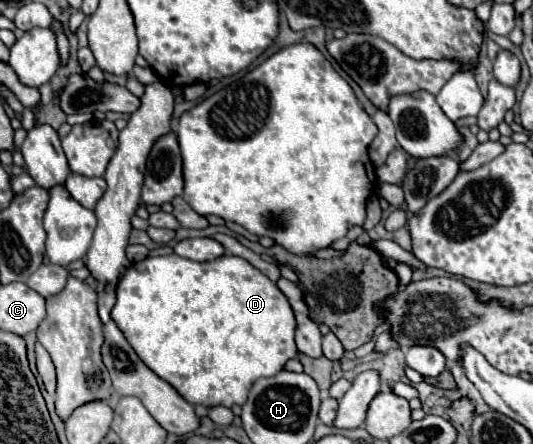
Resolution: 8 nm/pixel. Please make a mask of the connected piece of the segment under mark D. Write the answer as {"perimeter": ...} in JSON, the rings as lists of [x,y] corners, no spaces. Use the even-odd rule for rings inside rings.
{"perimeter":[[[176,253],[170,255],[158,255],[158,257],[146,257],[138,263],[134,263],[124,277],[120,279],[120,283],[116,285],[116,305],[112,307],[110,317],[114,319],[114,323],[120,327],[120,331],[124,333],[124,337],[128,339],[128,343],[132,345],[132,349],[138,353],[138,357],[164,381],[168,381],[172,387],[178,389],[178,393],[192,405],[206,405],[206,407],[214,407],[214,405],[242,405],[244,399],[248,399],[248,391],[250,385],[260,379],[260,377],[272,377],[278,375],[288,359],[298,357],[296,351],[296,343],[294,343],[294,329],[296,329],[296,321],[294,321],[294,313],[292,307],[288,303],[288,299],[284,297],[284,293],[276,287],[276,283],[272,283],[264,273],[260,273],[256,267],[252,267],[246,259],[224,253],[222,257],[214,259],[214,261],[190,261],[184,259]]]}

